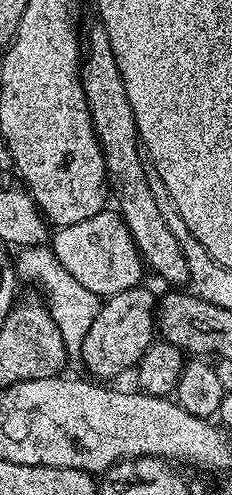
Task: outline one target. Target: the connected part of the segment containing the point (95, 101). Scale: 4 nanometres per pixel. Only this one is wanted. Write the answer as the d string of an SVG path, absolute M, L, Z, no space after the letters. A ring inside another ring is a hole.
M95 25L89 33L87 59L82 60L79 83L84 87L85 104L92 118L94 138L101 145L103 173L107 178L108 192L109 189L113 192L118 205L116 208L124 219L125 226L131 231L144 264L148 268L150 265L169 284L166 286L188 286L189 272L187 259L183 259L183 247L179 247L179 239L175 239L171 227L167 227L167 222L159 211L159 203L155 203L155 195L151 195L151 186L143 172L147 161L143 156L141 138L137 136L134 112L131 111L122 76L119 75L110 39L105 29L99 25Z

